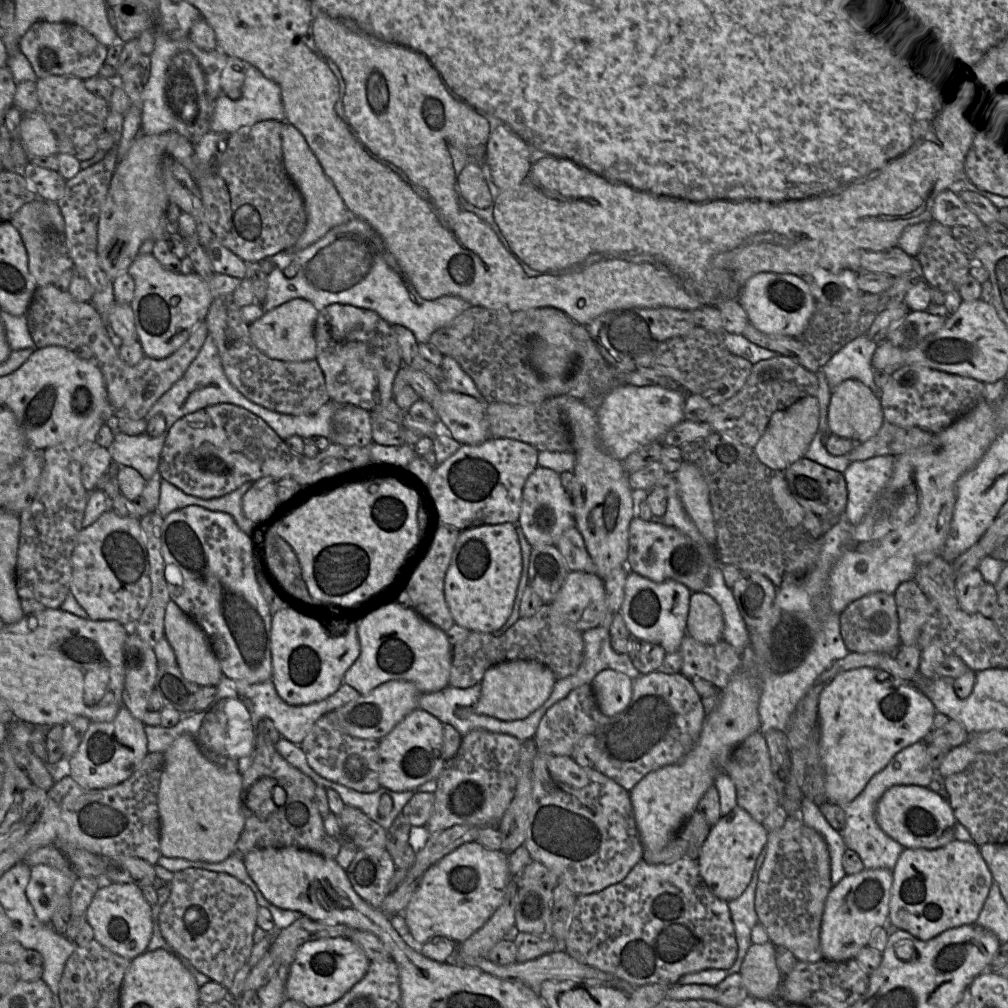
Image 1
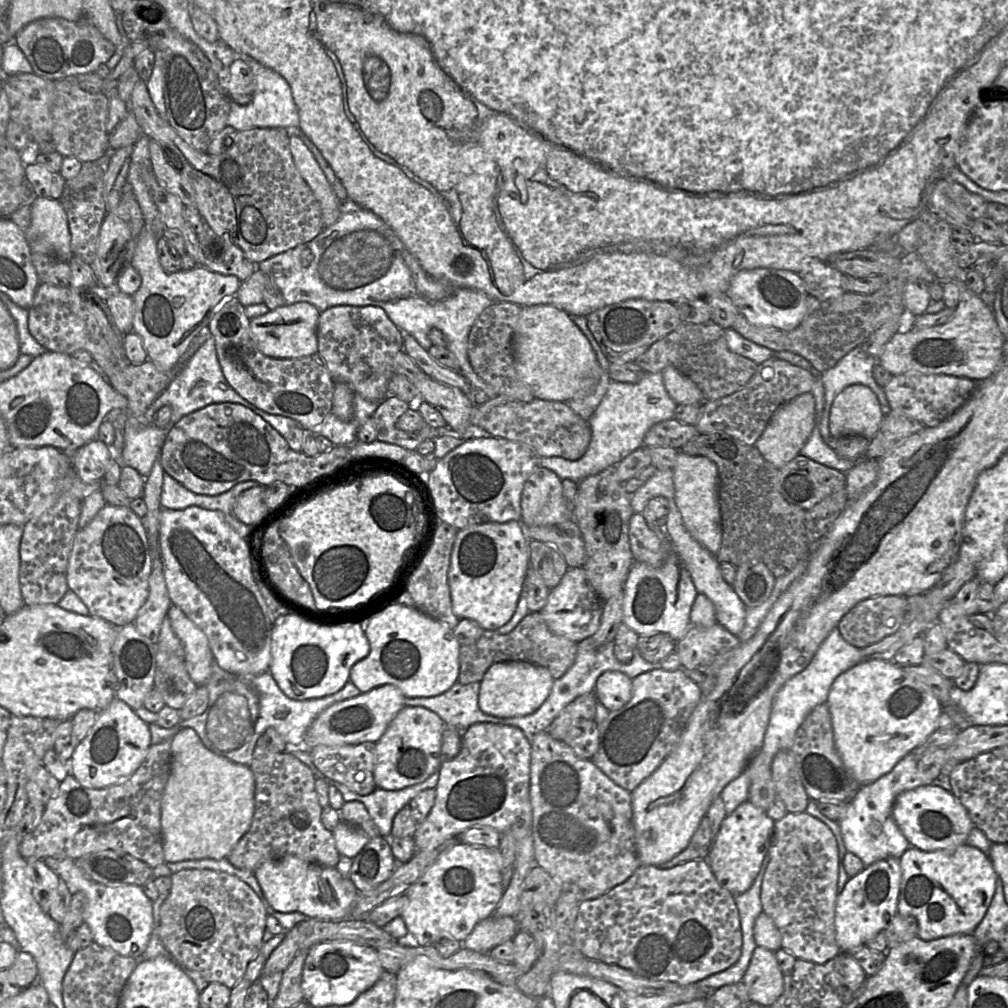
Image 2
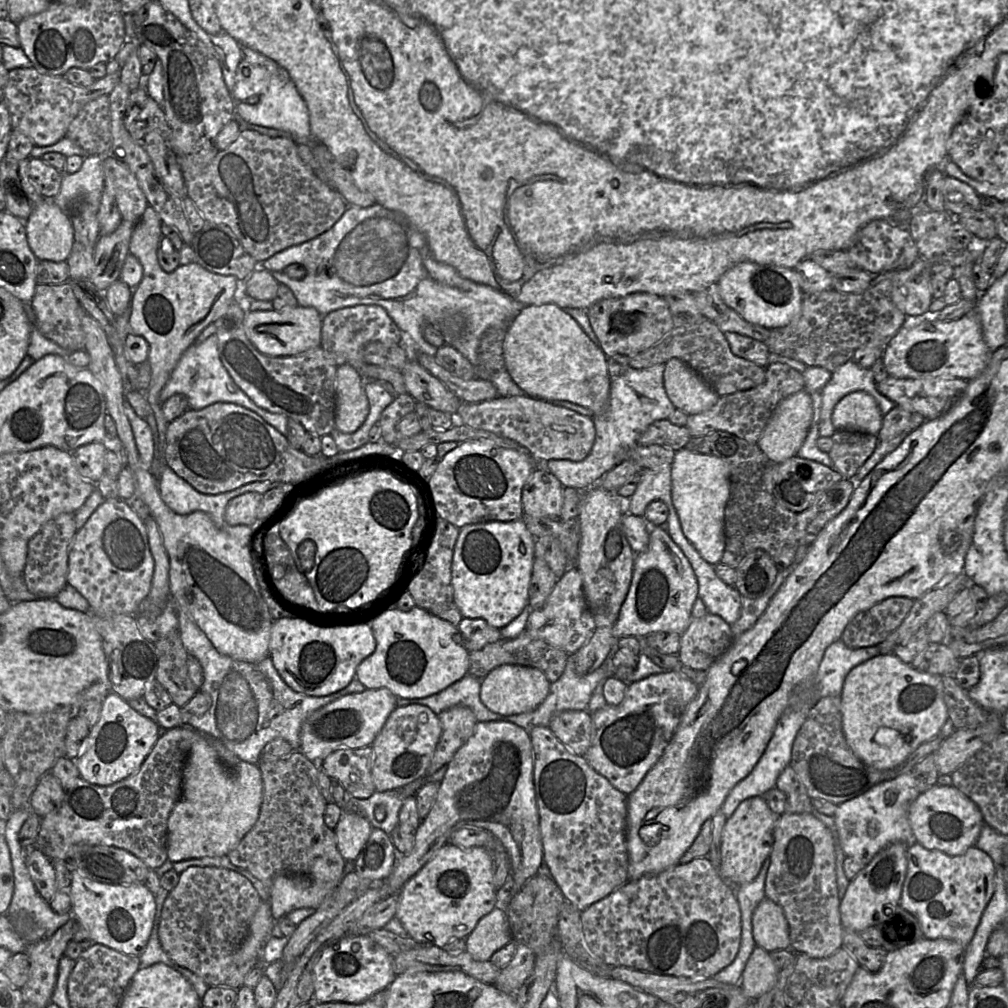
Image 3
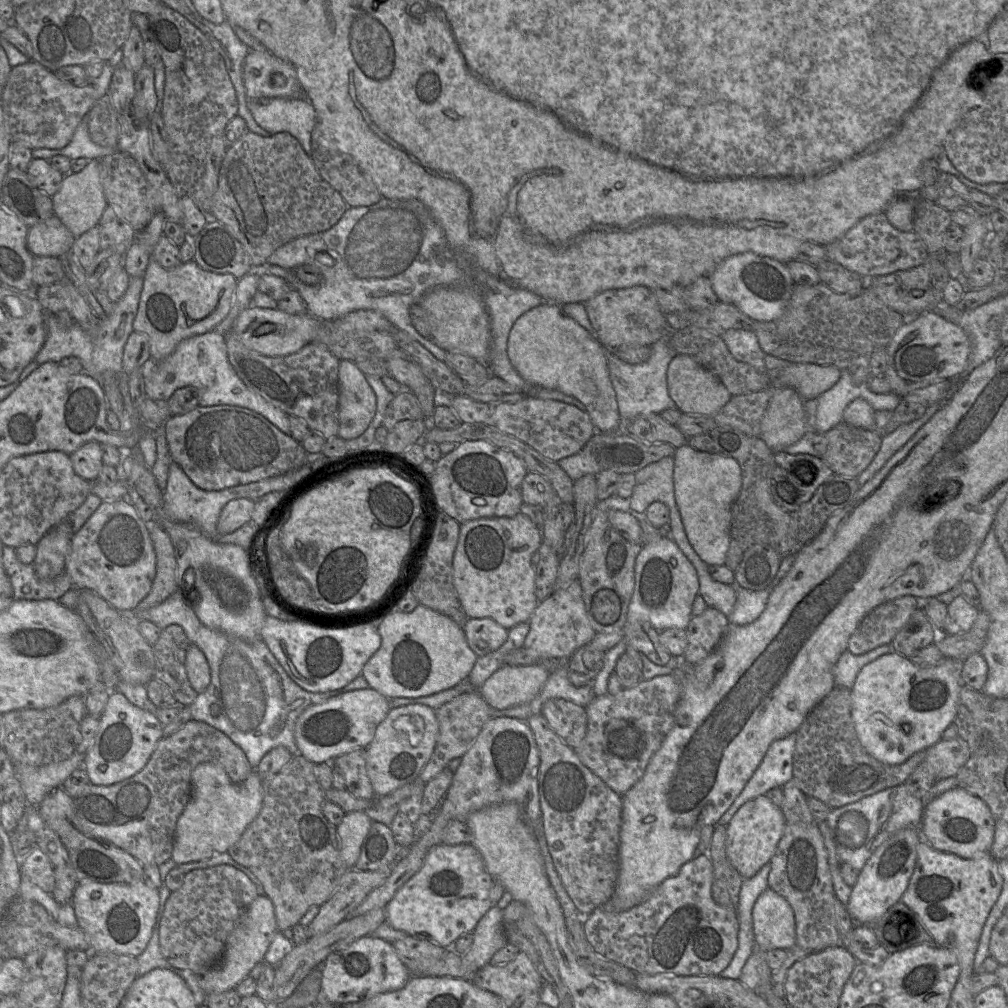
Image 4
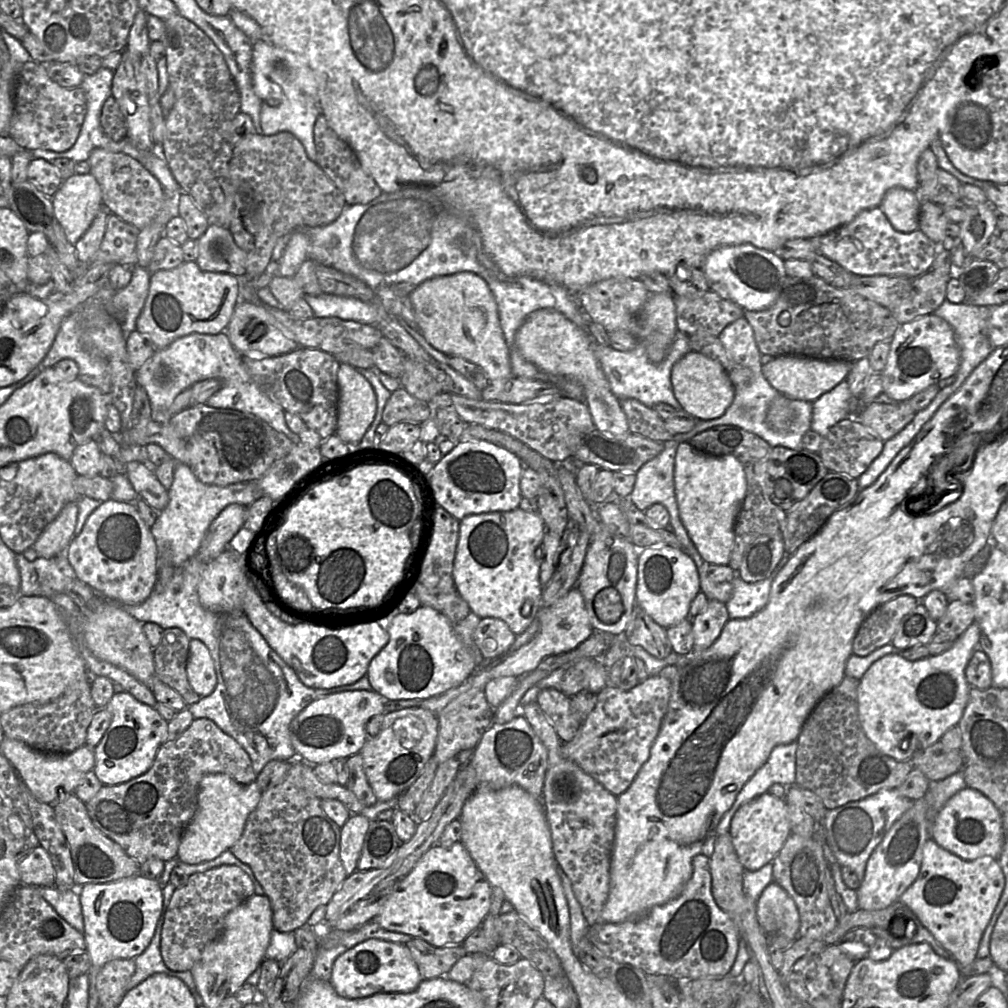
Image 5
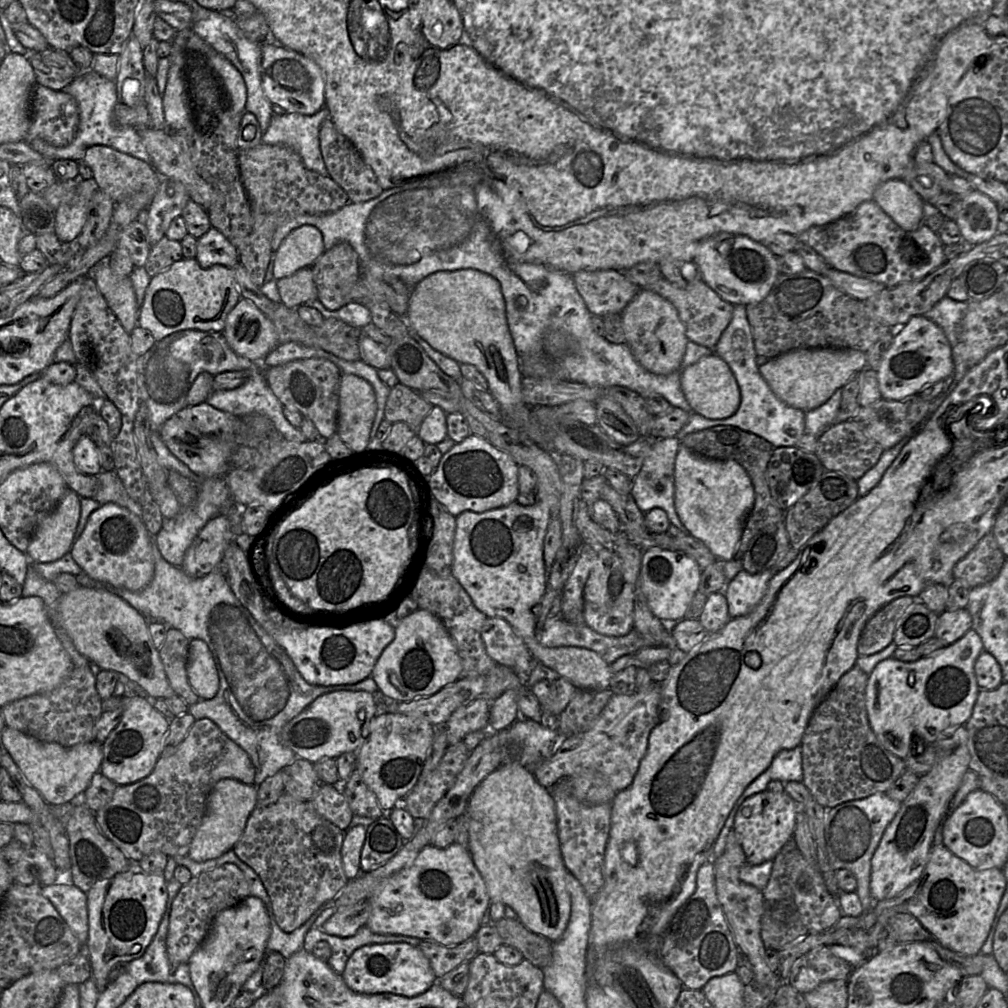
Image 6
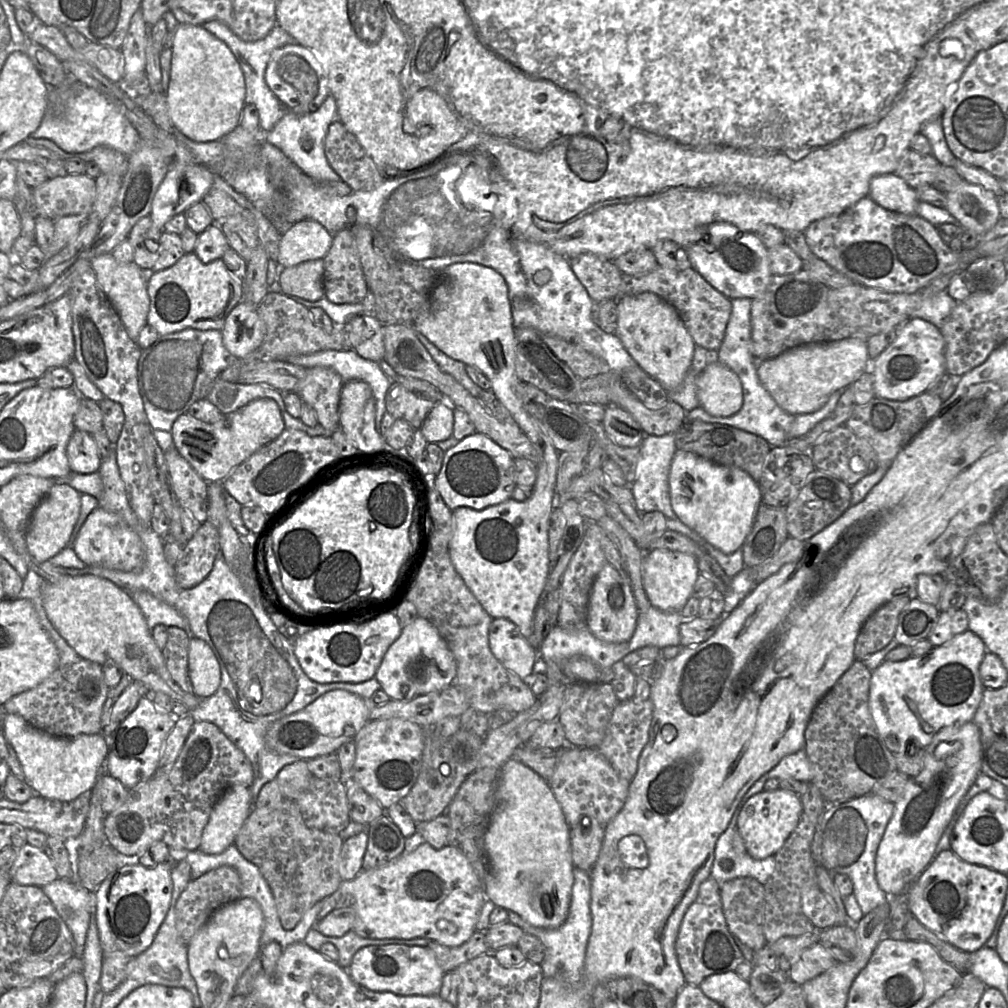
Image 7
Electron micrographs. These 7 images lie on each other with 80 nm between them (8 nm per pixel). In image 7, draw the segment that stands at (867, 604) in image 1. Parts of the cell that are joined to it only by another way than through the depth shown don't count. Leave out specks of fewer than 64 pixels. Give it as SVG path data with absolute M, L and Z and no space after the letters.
M909 597L894 599L866 620L855 643L854 654L857 660L884 649L893 640L899 616L910 601Z

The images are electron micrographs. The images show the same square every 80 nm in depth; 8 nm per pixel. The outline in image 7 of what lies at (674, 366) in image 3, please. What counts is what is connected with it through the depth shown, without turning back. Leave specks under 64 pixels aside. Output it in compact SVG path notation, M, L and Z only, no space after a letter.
M716 361L707 365L696 380L699 407L717 417L736 414L743 405L743 388L737 374Z

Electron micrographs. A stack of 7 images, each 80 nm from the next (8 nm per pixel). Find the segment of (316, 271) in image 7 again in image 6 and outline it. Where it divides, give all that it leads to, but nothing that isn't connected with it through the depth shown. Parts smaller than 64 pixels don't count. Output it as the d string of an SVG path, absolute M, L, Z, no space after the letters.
M310 266L277 280L276 284L281 303L288 308L297 308L307 301L317 299L317 288Z

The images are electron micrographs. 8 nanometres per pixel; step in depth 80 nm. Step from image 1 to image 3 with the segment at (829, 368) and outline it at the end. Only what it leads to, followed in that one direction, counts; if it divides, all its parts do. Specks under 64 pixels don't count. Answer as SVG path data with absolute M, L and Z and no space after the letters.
M853 360L839 366L821 390L822 404L819 417L819 437L831 437L836 429L832 424L832 413L836 404L847 394L864 391L874 397L881 413L886 415L896 403L881 394L871 368L862 368Z

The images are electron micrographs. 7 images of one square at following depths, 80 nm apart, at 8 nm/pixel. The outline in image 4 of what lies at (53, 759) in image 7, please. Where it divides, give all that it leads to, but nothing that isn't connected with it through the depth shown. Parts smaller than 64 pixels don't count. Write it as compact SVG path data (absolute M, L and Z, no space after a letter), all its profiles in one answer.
M74 752L66 760L44 766L16 763L15 772L28 802L39 805L54 788L62 787L68 776L83 765L84 754Z

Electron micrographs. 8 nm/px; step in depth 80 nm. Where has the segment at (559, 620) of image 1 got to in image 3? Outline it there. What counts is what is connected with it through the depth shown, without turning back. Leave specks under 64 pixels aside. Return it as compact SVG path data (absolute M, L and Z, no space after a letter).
M526 630L513 639L503 639L486 644L482 649L469 653L469 670L471 675L482 681L493 669L498 666L513 664L535 667L541 670L550 683L558 680L563 674L569 654L564 650L546 643L543 640L533 638Z

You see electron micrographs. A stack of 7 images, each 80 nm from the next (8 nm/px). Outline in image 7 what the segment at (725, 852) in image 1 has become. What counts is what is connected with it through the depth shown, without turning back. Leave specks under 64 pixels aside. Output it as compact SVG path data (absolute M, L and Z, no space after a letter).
M778 788L753 795L742 807L737 820L737 831L744 840L747 853L757 860L775 855L799 824L802 814L801 797L792 791Z

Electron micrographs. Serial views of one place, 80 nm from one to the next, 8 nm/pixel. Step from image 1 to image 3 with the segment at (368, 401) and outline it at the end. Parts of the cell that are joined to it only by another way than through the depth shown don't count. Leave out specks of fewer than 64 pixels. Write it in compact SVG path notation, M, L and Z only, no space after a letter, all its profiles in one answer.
M356 305L332 311L322 317L321 348L327 358L331 358L337 366L349 364L357 370L364 381L371 381L365 377L365 365L363 360L363 348L369 342L381 342L384 345L397 345L401 340L401 330L390 318L386 310L379 305Z

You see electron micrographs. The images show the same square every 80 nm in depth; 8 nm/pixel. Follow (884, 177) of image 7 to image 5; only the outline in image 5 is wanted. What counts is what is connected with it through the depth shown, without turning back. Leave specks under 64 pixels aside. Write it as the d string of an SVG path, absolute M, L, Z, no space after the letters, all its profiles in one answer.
M892 187L886 191L878 208L896 231L910 233L919 227L921 203L916 192Z

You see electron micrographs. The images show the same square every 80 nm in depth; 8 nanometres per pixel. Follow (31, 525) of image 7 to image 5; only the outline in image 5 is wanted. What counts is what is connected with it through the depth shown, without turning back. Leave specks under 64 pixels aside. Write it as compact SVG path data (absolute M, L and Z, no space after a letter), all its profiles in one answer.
M77 501L67 503L31 546L38 557L50 559L65 553L75 530Z

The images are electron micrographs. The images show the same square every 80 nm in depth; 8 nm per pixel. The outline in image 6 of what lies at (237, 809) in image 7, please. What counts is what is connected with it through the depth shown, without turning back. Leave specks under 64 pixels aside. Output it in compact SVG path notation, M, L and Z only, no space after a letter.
M232 778L219 780L208 796L206 813L191 841L187 856L194 861L203 862L218 858L233 849L257 803L257 787L254 784L244 784Z

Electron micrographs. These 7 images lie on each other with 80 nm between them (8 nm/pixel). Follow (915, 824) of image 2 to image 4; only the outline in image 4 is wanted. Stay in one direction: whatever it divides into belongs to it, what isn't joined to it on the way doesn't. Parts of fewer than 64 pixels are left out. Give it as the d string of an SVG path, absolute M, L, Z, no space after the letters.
M955 787L925 804L919 832L921 840L936 850L961 858L973 858L990 854L996 823L983 800L960 787Z

